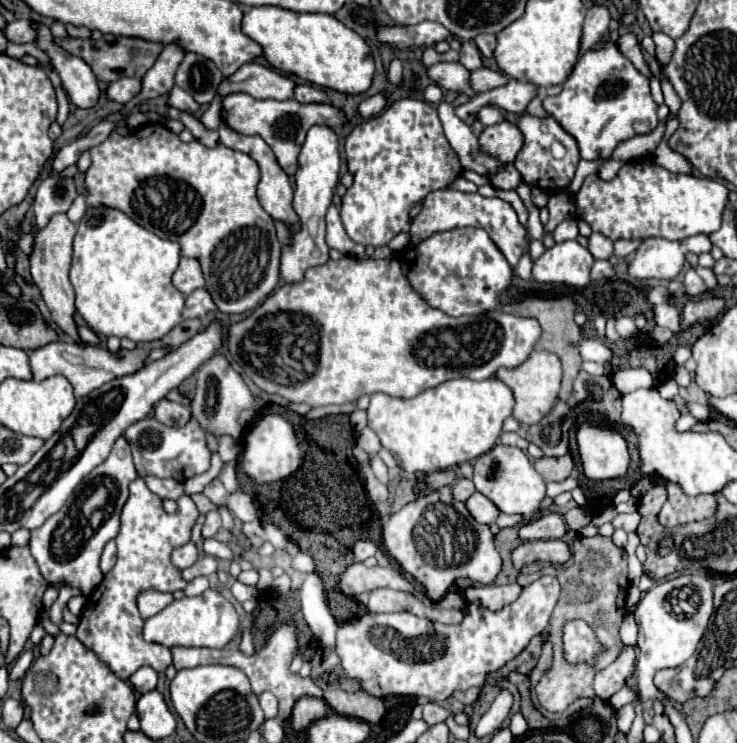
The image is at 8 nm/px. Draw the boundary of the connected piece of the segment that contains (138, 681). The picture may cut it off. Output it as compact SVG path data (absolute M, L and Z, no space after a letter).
M141 667L141 669L137 669L137 671L131 675L129 683L133 685L133 689L135 689L137 693L153 691L155 685L157 685L157 673L155 673L155 669L151 669L151 667Z

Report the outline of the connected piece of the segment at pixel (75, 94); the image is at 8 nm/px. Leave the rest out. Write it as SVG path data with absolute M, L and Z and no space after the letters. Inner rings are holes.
M37 23L35 27L39 29L39 37L35 43L49 55L71 103L81 109L95 107L101 89L95 75L91 73L91 67L85 61L79 61L79 57L71 57L69 53L63 53L63 49L55 49L55 45L51 45L51 31L45 25ZM39 41L43 41L43 45L39 45Z

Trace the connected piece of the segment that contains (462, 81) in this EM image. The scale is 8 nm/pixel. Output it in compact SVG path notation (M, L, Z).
M435 63L435 65L427 67L427 75L441 89L459 91L459 93L466 94L470 98L476 95L473 89L467 85L469 71L463 69L463 65L459 65L459 63Z

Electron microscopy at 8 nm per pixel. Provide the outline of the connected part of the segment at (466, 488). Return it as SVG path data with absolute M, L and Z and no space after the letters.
M457 479L453 483L453 489L451 489L451 495L457 499L457 501L467 501L467 497L475 493L475 485L471 479Z

